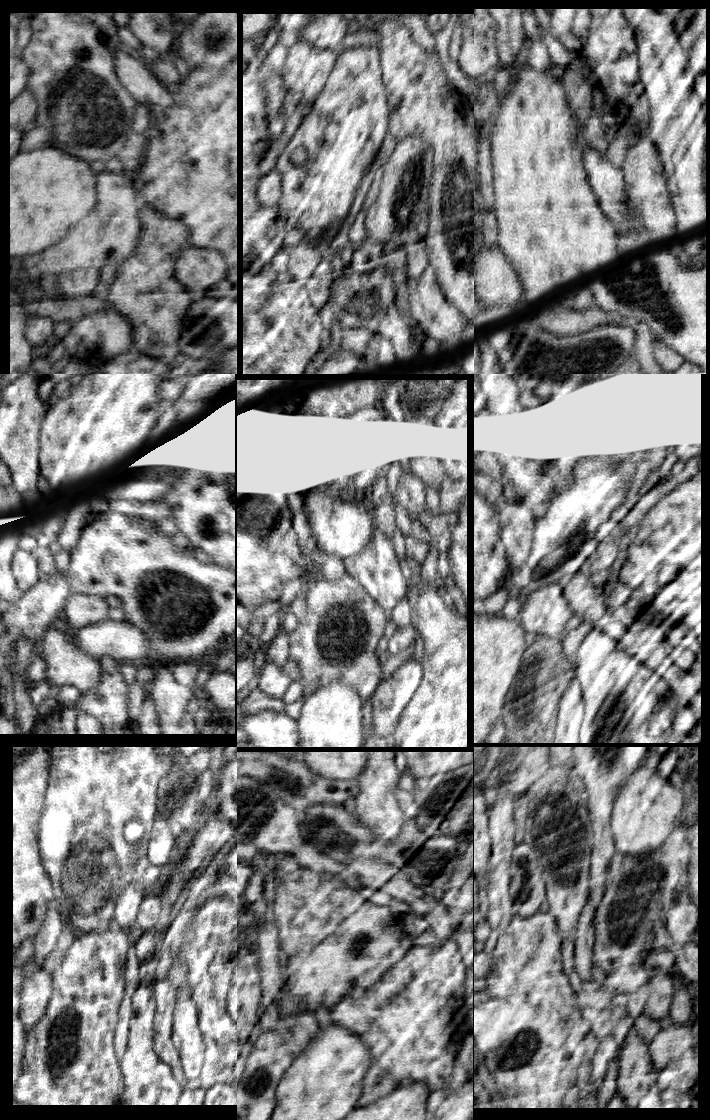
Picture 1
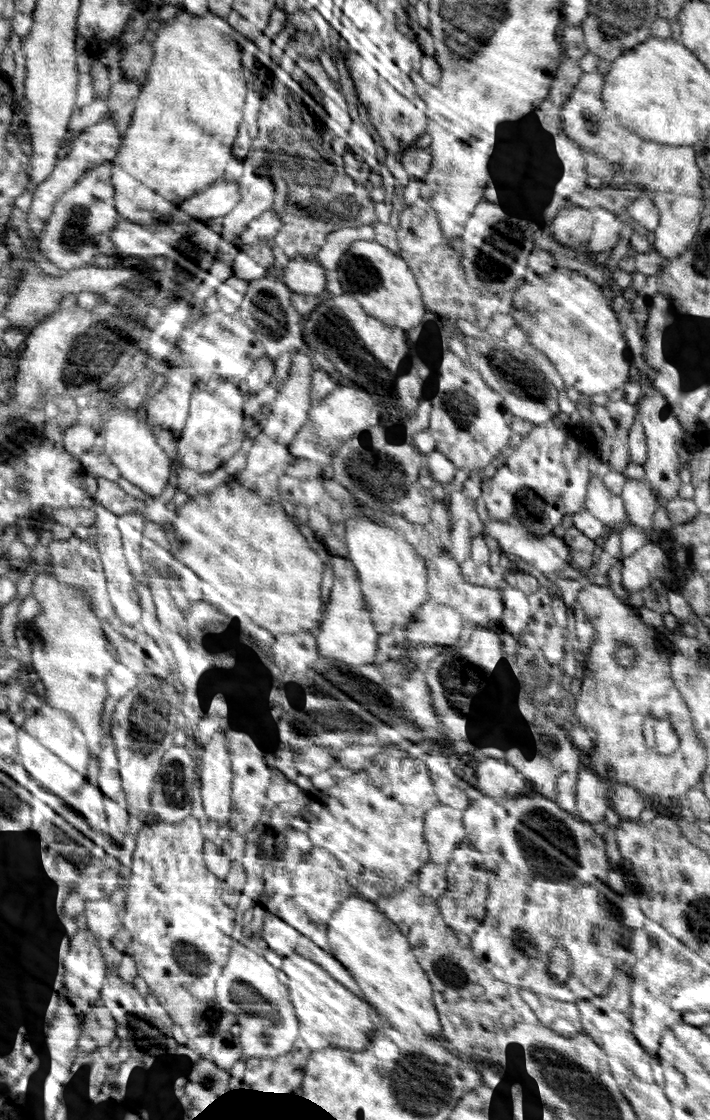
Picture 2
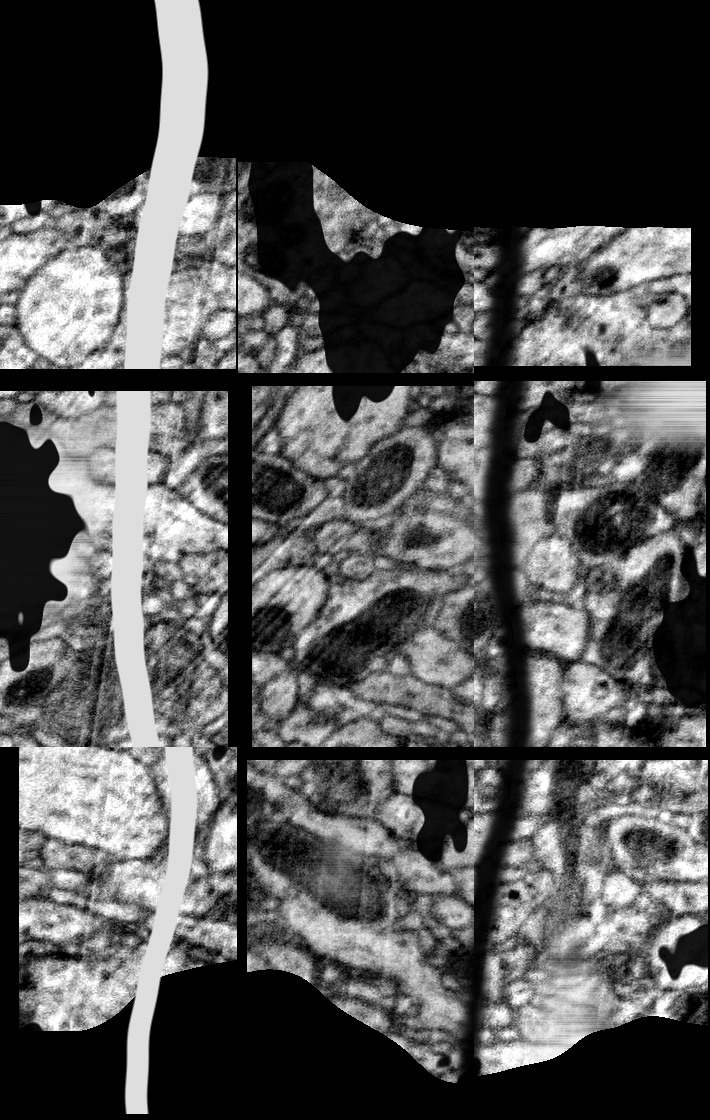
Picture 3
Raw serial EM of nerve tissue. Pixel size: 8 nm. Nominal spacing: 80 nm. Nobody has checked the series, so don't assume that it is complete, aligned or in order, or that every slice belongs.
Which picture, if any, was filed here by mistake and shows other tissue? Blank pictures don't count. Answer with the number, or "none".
none

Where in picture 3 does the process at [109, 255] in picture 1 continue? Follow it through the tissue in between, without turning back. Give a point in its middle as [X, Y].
[185, 299]

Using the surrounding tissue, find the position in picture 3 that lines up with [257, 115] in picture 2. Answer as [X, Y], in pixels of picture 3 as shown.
[51, 746]

